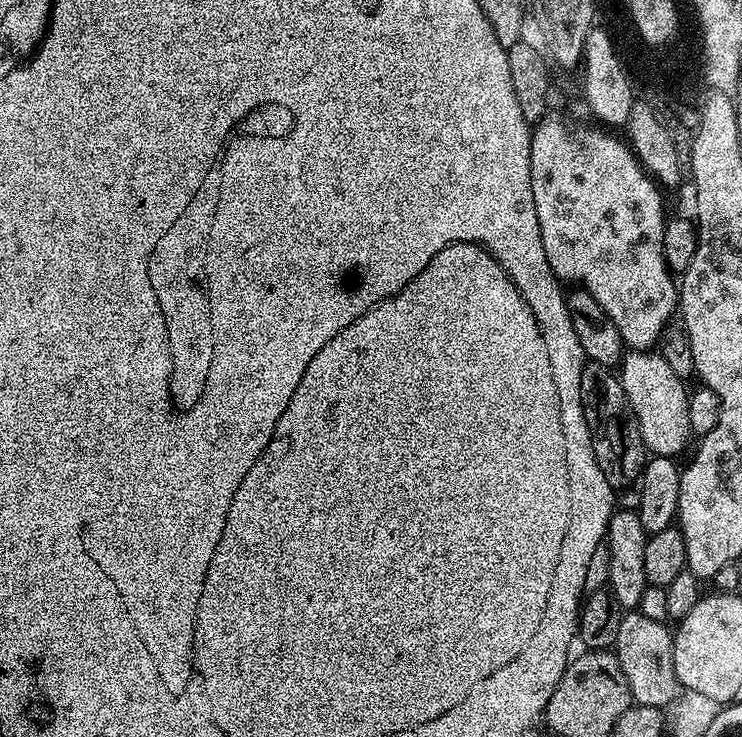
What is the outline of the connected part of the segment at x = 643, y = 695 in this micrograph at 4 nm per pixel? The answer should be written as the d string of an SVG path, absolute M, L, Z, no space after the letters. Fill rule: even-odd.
M628 610L620 617L618 638L614 651L626 682L630 682L630 694L635 703L667 709L681 694L680 679L674 670L673 633L668 632L665 621L654 621L639 610Z

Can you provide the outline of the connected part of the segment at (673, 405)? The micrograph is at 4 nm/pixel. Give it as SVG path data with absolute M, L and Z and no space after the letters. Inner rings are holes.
M656 350L629 351L619 365L618 375L638 418L644 447L652 456L679 457L688 439L692 440L694 436L688 413L690 392L684 389L685 381L680 380L674 370L670 370L668 363Z

